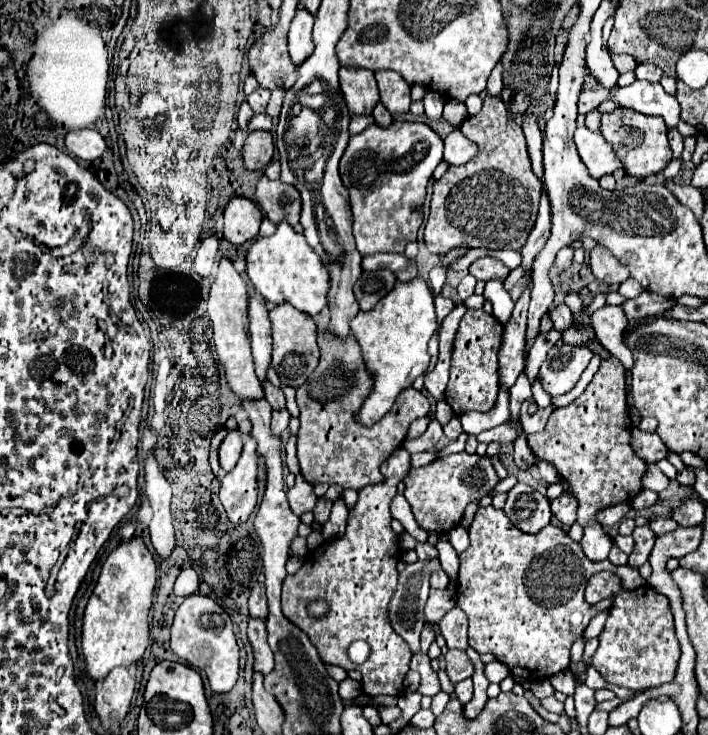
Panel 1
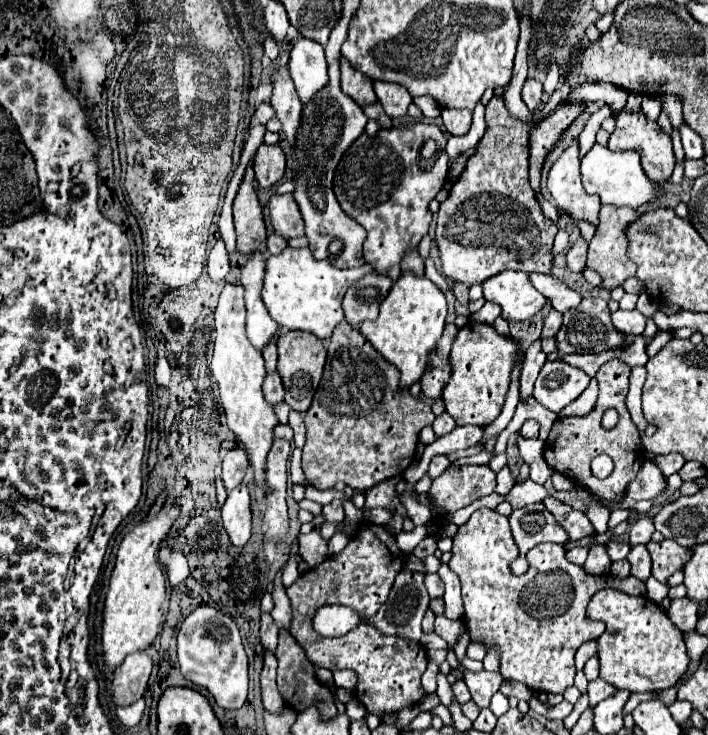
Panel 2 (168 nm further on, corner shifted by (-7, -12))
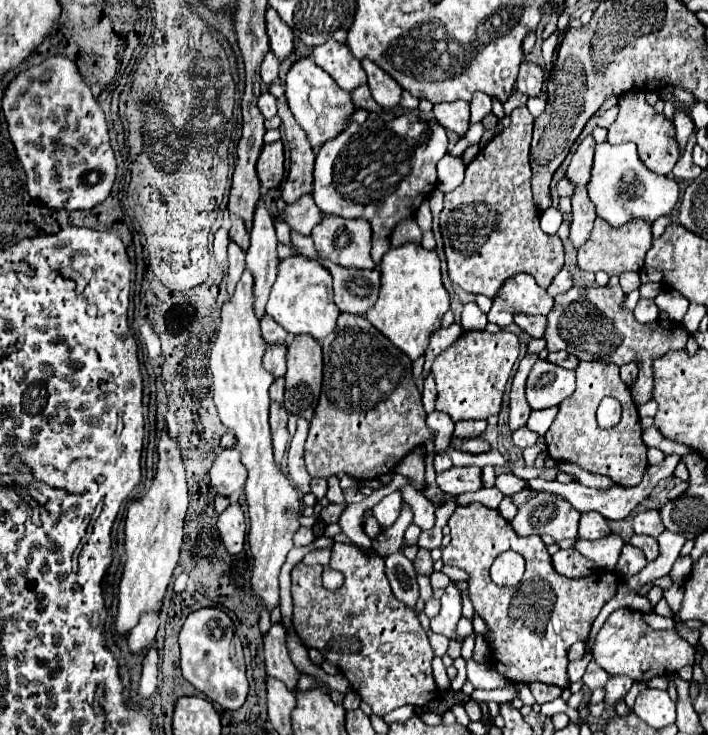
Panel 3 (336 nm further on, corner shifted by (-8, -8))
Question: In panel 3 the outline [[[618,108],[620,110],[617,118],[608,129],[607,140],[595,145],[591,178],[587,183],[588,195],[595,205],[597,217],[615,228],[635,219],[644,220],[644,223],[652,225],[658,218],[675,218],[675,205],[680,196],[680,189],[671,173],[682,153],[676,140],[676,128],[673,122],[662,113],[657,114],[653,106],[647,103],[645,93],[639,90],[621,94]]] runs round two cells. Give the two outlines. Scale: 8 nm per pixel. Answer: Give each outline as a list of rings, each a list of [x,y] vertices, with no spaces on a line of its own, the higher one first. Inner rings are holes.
[[[631,90],[621,94],[618,108],[620,110],[615,122],[608,129],[606,142],[611,145],[634,142],[639,158],[647,168],[657,174],[671,175],[675,163],[682,155],[680,144],[676,140],[676,128],[673,122],[668,120],[662,113],[657,114],[653,106],[647,103],[645,93],[639,90]]]
[[[609,142],[596,143],[588,195],[595,205],[598,218],[615,228],[631,220],[644,220],[652,225],[658,218],[675,218],[675,205],[680,196],[678,182],[671,175],[652,172],[639,158],[634,142],[611,145]]]

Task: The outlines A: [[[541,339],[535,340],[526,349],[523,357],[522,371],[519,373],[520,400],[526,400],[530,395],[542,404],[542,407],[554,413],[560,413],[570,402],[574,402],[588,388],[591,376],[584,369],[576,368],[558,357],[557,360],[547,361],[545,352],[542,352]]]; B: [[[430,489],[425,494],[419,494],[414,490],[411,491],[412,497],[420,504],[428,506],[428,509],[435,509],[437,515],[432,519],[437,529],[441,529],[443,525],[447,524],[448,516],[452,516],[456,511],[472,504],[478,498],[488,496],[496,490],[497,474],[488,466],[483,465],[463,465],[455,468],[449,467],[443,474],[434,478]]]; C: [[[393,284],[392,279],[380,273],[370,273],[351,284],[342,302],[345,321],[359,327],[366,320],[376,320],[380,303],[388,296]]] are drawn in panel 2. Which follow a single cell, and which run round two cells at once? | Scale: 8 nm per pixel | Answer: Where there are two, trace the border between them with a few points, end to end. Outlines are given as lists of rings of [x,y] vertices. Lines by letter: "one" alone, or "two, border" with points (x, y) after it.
A: two, border (546, 360), (534, 381), (533, 394)
B: one
C: one

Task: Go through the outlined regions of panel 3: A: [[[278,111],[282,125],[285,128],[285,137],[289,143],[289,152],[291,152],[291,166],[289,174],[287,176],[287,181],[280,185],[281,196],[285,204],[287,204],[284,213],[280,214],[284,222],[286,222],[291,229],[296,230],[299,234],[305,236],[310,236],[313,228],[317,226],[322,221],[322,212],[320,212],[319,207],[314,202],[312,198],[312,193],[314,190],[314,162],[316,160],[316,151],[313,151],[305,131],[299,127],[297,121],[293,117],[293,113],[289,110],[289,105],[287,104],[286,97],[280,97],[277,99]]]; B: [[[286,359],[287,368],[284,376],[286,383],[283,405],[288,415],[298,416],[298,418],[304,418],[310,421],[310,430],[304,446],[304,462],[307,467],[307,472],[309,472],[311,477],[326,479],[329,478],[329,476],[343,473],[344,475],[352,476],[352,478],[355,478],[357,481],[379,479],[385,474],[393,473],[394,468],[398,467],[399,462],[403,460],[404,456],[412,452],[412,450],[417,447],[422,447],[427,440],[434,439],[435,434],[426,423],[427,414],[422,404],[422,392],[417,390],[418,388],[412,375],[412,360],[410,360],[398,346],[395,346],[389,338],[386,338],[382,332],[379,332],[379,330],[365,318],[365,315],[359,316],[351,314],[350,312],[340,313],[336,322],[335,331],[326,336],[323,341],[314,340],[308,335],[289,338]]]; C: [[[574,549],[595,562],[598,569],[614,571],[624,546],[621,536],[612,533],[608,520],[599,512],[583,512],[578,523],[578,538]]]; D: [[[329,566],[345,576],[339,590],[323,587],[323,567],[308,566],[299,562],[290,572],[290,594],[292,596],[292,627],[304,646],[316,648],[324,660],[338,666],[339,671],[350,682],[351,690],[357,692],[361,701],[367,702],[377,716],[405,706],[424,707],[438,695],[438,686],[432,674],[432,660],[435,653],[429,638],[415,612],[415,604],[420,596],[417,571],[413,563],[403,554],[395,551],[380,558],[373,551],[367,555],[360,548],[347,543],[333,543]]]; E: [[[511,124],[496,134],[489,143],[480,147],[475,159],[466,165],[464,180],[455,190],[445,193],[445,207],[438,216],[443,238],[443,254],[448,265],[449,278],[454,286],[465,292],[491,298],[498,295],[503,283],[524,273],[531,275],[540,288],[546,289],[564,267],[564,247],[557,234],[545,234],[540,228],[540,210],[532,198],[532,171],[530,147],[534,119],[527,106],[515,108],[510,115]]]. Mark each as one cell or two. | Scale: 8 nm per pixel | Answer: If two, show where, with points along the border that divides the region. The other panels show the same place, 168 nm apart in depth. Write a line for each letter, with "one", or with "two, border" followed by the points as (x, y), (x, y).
A: two, border (311, 195), (302, 195), (287, 205)
B: two, border (320, 341), (319, 345), (321, 347), (323, 363), (321, 388), (318, 402), (310, 421)
C: two, border (612, 533), (592, 540), (582, 537), (578, 538)
D: two, border (384, 558), (384, 572), (390, 590), (401, 602), (414, 609)
E: one

